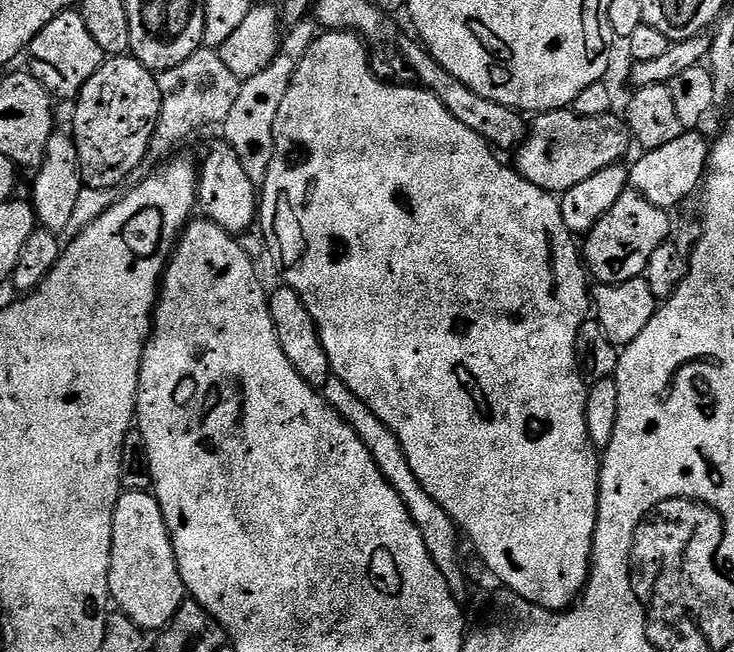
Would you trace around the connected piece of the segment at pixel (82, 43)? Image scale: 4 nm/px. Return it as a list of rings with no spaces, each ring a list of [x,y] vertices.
[[[76,10],[63,12],[51,20],[28,44],[27,56],[27,71],[57,101],[71,101],[79,96],[82,86],[90,82],[92,75],[102,67],[106,59],[102,46],[94,42],[90,30],[86,30],[86,22],[82,22]]]

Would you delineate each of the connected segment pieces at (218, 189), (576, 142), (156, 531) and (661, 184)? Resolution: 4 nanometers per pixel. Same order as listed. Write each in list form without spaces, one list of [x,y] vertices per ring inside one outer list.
[[[222,138],[208,148],[204,161],[198,164],[198,183],[196,186],[196,202],[203,219],[217,224],[222,230],[233,234],[241,234],[258,220],[258,185],[250,182],[246,170],[242,170],[242,162],[238,154]]]
[[[571,110],[541,112],[531,121],[524,142],[515,149],[514,167],[526,182],[534,182],[542,190],[562,194],[578,182],[606,170],[606,166],[621,163],[628,152],[630,133],[627,123],[616,114],[607,116],[577,116]]]
[[[121,491],[118,502],[114,506],[108,590],[115,607],[129,616],[142,630],[165,628],[186,599],[184,583],[178,574],[178,562],[174,558],[174,546],[166,526],[166,518],[162,518],[162,510],[151,491]]]
[[[685,130],[683,134],[681,134],[678,138],[674,138],[674,142],[666,142],[666,146],[658,146],[657,148],[647,149],[643,153],[644,157],[641,158],[640,161],[637,162],[636,165],[631,165],[630,168],[630,184],[635,191],[640,192],[643,196],[648,199],[650,202],[654,202],[654,206],[658,206],[659,208],[663,208],[665,210],[672,210],[672,207],[675,204],[680,204],[683,202],[687,196],[697,195],[698,189],[701,187],[702,181],[705,179],[707,170],[708,170],[708,153],[710,151],[710,140],[709,137],[705,136],[703,131],[700,130]]]

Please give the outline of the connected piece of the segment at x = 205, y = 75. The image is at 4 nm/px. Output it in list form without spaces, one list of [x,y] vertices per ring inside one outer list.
[[[202,46],[195,51],[185,62],[178,66],[168,68],[164,72],[157,73],[159,94],[163,98],[158,122],[152,135],[147,154],[142,162],[129,176],[131,183],[137,184],[146,179],[153,169],[162,164],[170,153],[184,138],[204,126],[223,125],[223,122],[235,99],[238,98],[238,90],[241,81],[226,67],[219,51]]]

